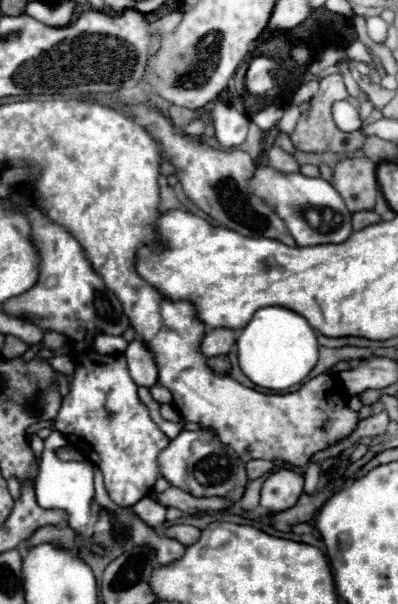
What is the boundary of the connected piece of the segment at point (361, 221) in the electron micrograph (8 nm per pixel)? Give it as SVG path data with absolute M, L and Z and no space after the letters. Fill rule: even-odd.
M360 211L360 213L352 215L352 227L354 229L364 229L364 227L378 223L378 221L380 221L380 217L374 211Z

